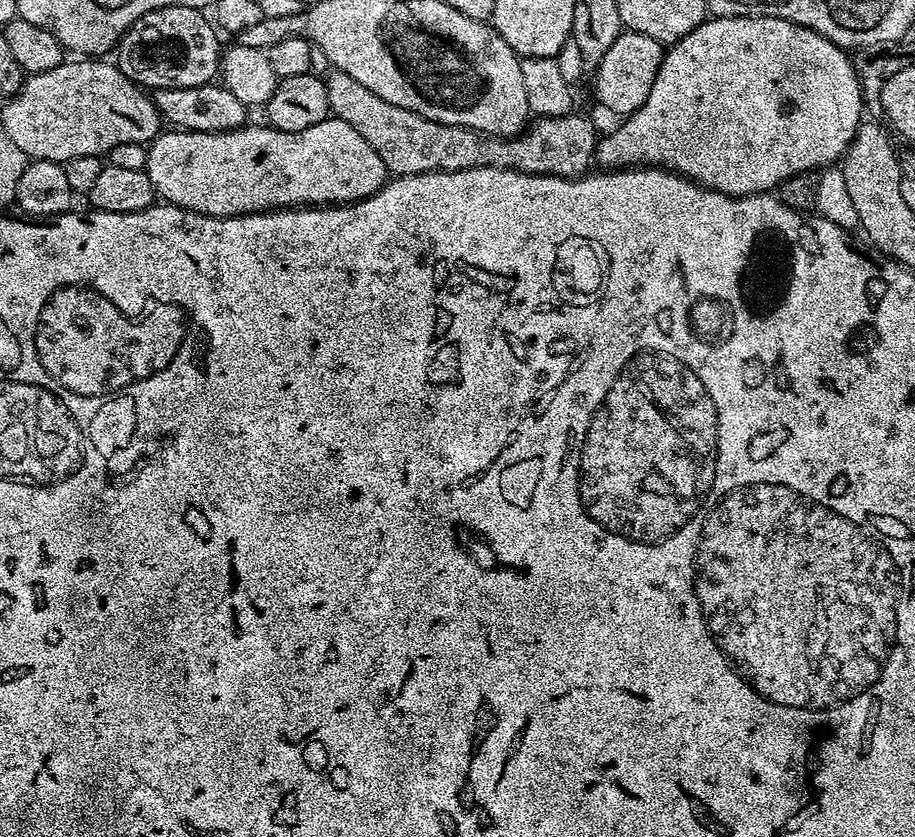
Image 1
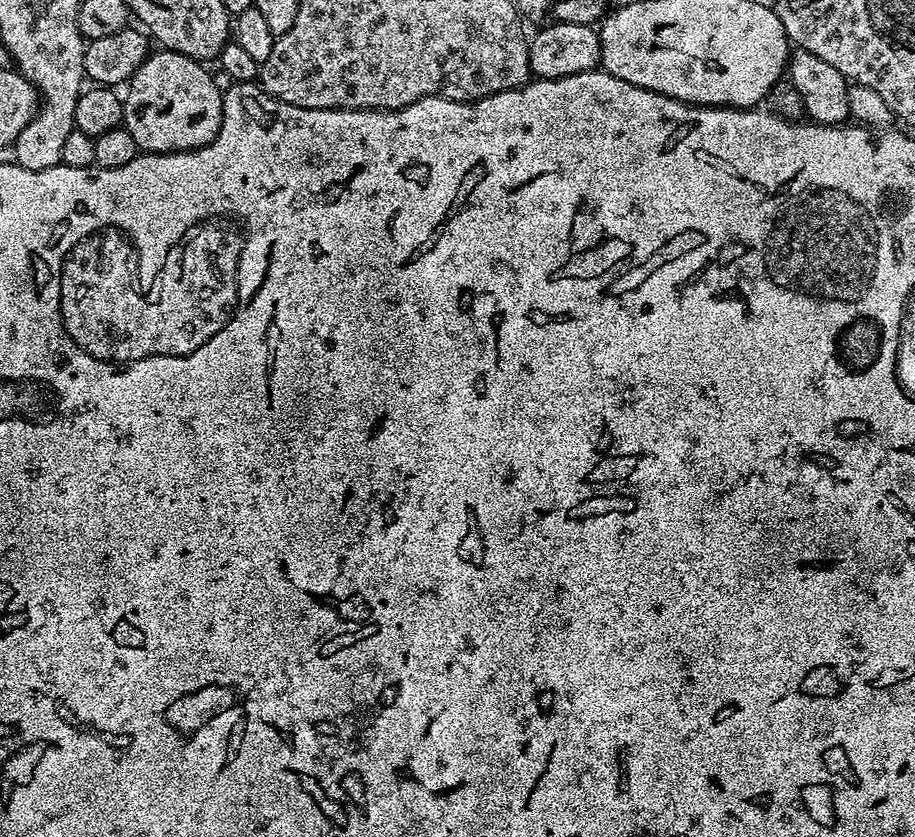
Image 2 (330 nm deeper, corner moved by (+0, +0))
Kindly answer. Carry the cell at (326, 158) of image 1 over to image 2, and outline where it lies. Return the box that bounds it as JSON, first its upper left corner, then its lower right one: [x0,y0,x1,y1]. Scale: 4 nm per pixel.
[123,50,224,153]

